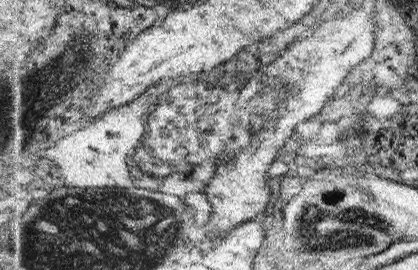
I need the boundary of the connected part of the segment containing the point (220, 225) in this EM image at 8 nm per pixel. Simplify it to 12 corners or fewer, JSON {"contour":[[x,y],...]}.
{"contour":[[264,125],[208,191],[215,238],[266,211],[264,175],[296,125]]}

